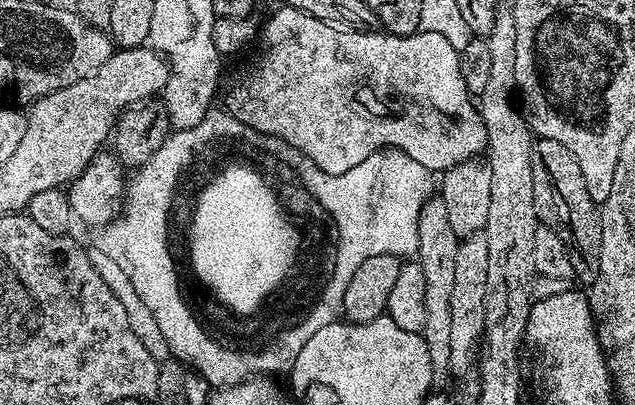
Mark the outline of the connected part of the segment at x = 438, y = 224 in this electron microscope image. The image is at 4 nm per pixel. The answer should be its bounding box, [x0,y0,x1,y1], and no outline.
[415,198,459,377]

